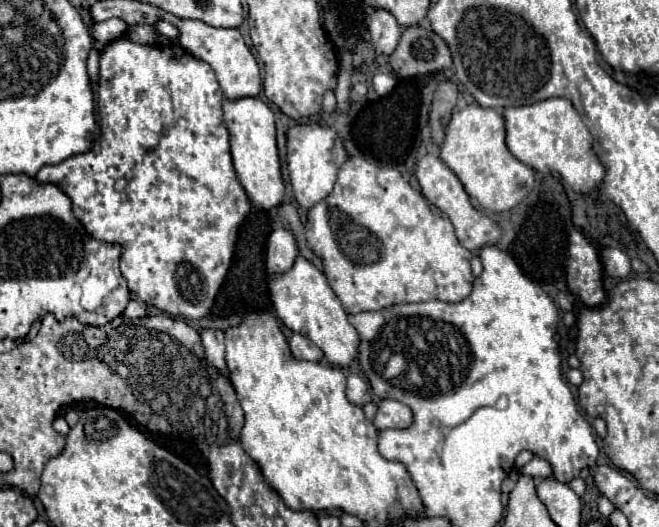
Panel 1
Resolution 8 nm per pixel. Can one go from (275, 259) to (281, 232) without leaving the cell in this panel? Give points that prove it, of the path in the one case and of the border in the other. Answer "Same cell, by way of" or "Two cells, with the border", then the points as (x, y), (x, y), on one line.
Same cell, by way of (279, 246)

